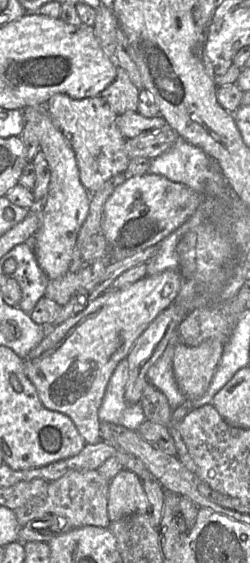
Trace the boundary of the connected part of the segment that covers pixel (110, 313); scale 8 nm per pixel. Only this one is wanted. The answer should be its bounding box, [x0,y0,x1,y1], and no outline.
[23,270,181,444]

